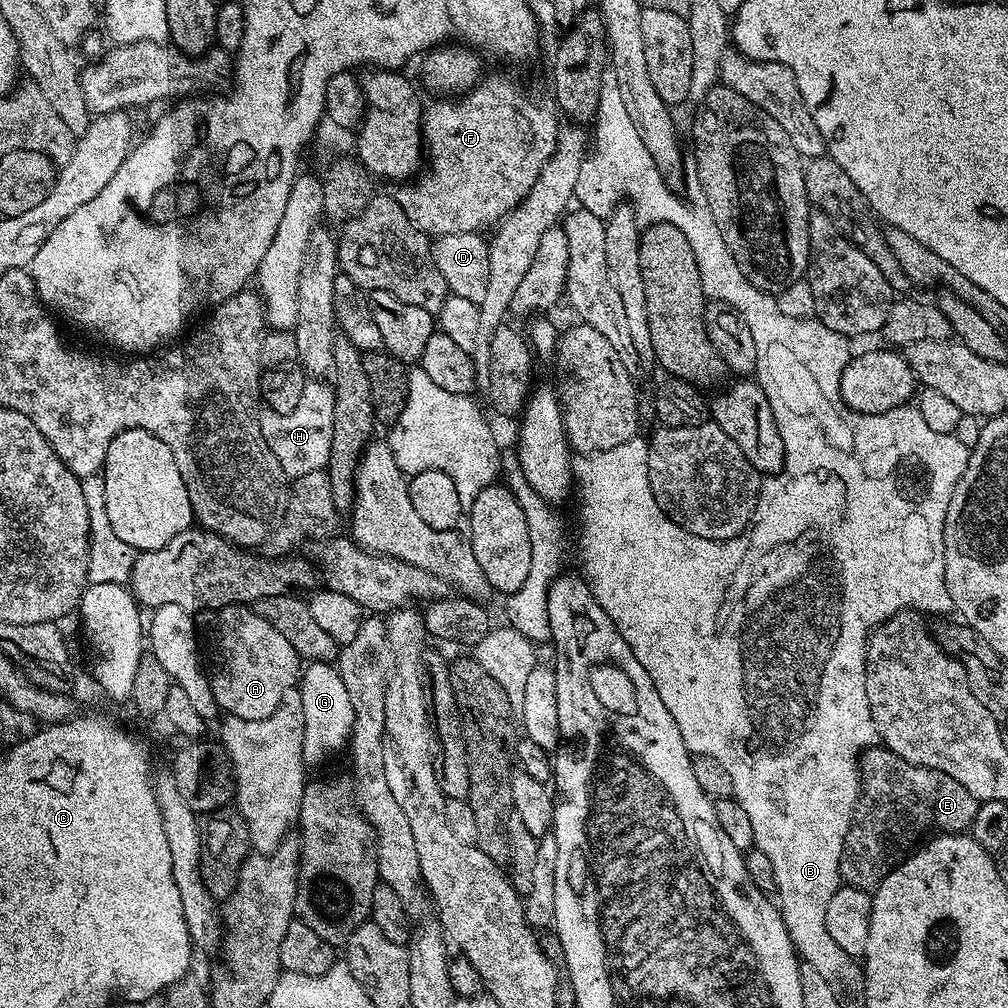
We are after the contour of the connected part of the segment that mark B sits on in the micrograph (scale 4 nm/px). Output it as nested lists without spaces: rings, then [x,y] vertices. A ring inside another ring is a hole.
[[[615,82],[601,83],[595,128],[596,138],[594,134],[594,143],[578,173],[575,203],[585,212],[611,214],[618,207],[618,202],[632,198],[628,196],[636,196],[634,207],[636,218],[641,225],[668,222],[670,226],[686,234],[690,247],[694,249],[694,262],[698,262],[698,274],[702,278],[705,297],[734,306],[734,310],[742,314],[742,322],[750,326],[754,347],[758,350],[758,366],[754,379],[766,394],[770,410],[774,410],[774,422],[778,422],[778,434],[782,434],[784,466],[761,483],[760,497],[756,503],[756,513],[752,515],[752,523],[734,538],[711,540],[698,538],[698,534],[690,534],[685,528],[674,523],[658,506],[650,490],[648,440],[643,435],[637,434],[630,438],[630,442],[622,442],[622,446],[613,446],[611,450],[575,457],[574,482],[578,492],[580,488],[580,560],[584,563],[582,575],[588,581],[590,590],[602,606],[602,610],[610,610],[610,618],[614,626],[618,626],[622,638],[626,638],[630,650],[634,650],[634,658],[642,662],[642,670],[646,670],[654,690],[658,690],[658,698],[662,698],[666,710],[670,710],[674,722],[678,722],[682,742],[686,742],[689,753],[692,756],[718,758],[718,762],[722,762],[722,767],[730,774],[734,782],[732,796],[740,803],[742,810],[746,810],[754,829],[754,848],[770,858],[770,870],[773,871],[776,882],[774,892],[776,896],[780,895],[780,900],[778,899],[780,917],[784,919],[792,945],[795,946],[801,961],[814,966],[818,974],[822,974],[830,981],[859,981],[862,976],[861,965],[853,957],[848,956],[846,950],[842,950],[842,946],[838,946],[826,930],[826,906],[830,906],[830,898],[834,898],[836,891],[842,887],[838,867],[842,865],[843,857],[847,853],[848,837],[855,832],[856,815],[859,815],[859,803],[862,802],[860,753],[866,748],[873,747],[878,740],[874,718],[870,714],[870,702],[866,698],[868,637],[879,624],[885,624],[891,616],[905,610],[925,614],[953,611],[950,590],[946,590],[944,581],[944,523],[950,498],[968,465],[970,450],[957,443],[953,434],[937,434],[922,419],[922,414],[918,411],[897,410],[882,414],[862,414],[846,406],[846,402],[840,396],[840,379],[842,370],[846,370],[849,360],[854,355],[854,349],[848,345],[851,344],[849,337],[830,330],[821,320],[815,318],[799,320],[786,317],[779,310],[773,293],[758,290],[758,286],[748,281],[746,274],[738,270],[738,262],[734,262],[734,254],[730,254],[730,246],[726,246],[714,218],[708,212],[707,204],[703,202],[687,204],[679,196],[680,192],[674,190],[664,180],[650,150],[646,150],[630,114],[626,114],[626,102],[622,102],[622,94]]]

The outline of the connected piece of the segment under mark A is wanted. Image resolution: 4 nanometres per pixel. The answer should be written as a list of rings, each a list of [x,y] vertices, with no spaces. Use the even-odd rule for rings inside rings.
[[[248,606],[201,612],[198,632],[206,645],[206,668],[221,713],[239,719],[265,719],[274,714],[286,690],[297,687],[302,658],[255,610]]]

